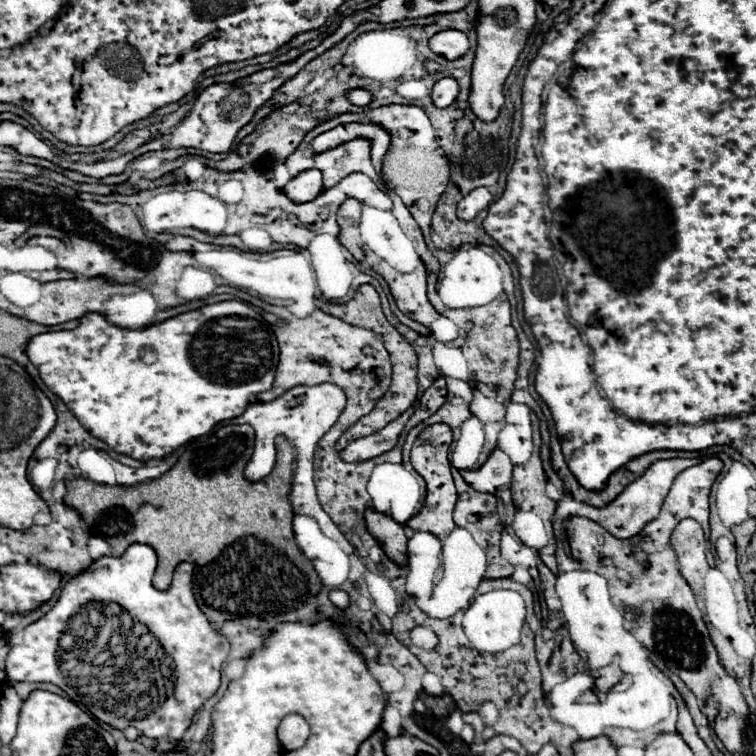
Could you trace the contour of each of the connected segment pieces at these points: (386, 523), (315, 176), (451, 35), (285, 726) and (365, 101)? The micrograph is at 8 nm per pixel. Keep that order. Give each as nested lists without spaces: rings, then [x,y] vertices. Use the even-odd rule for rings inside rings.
[[[367,510],[365,512],[365,524],[371,536],[379,542],[383,552],[399,566],[407,566],[407,536],[405,526],[397,524],[389,516],[383,516],[381,512]]]
[[[305,170],[299,176],[291,178],[285,186],[285,194],[291,202],[295,204],[305,204],[315,200],[323,190],[323,182],[321,182],[321,172],[319,170]]]
[[[443,30],[429,38],[429,48],[447,60],[457,60],[469,50],[469,40],[459,30]]]
[[[289,714],[281,720],[277,728],[277,740],[283,752],[301,748],[307,738],[309,738],[309,724],[307,720],[303,720],[303,716]]]
[[[357,88],[357,90],[347,92],[347,98],[349,98],[349,102],[353,102],[355,106],[369,106],[371,100],[373,100],[371,92],[369,92],[369,90],[363,90],[363,88]]]

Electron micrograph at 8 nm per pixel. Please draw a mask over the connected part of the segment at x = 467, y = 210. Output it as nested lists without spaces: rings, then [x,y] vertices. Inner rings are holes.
[[[475,188],[469,192],[457,206],[457,216],[461,220],[473,220],[481,210],[485,210],[491,204],[493,196],[487,188]]]

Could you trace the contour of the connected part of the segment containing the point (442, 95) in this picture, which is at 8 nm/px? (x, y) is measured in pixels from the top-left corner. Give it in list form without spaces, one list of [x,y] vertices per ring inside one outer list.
[[[443,78],[439,80],[435,86],[433,86],[433,92],[431,92],[431,100],[437,108],[447,108],[449,104],[453,104],[453,100],[457,98],[459,94],[459,86],[457,86],[457,80],[453,78]]]

